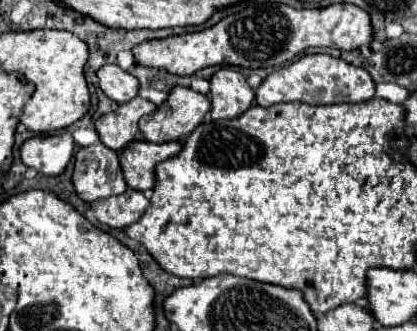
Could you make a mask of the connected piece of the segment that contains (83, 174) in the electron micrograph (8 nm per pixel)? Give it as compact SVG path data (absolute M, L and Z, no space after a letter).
M96 142L76 152L72 184L84 202L118 196L126 190L126 182L118 164L118 154Z

